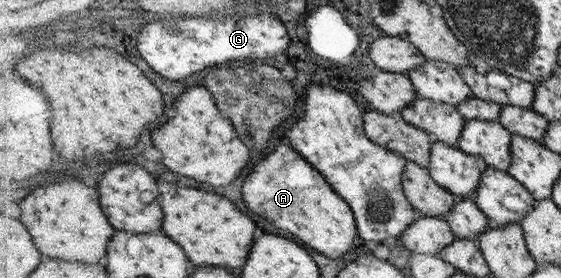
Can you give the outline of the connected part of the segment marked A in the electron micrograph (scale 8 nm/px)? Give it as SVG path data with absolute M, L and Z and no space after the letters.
M282 141L245 179L244 198L252 212L268 218L272 226L290 232L328 258L342 258L354 244L357 222L352 207L330 186L329 181L288 142Z

